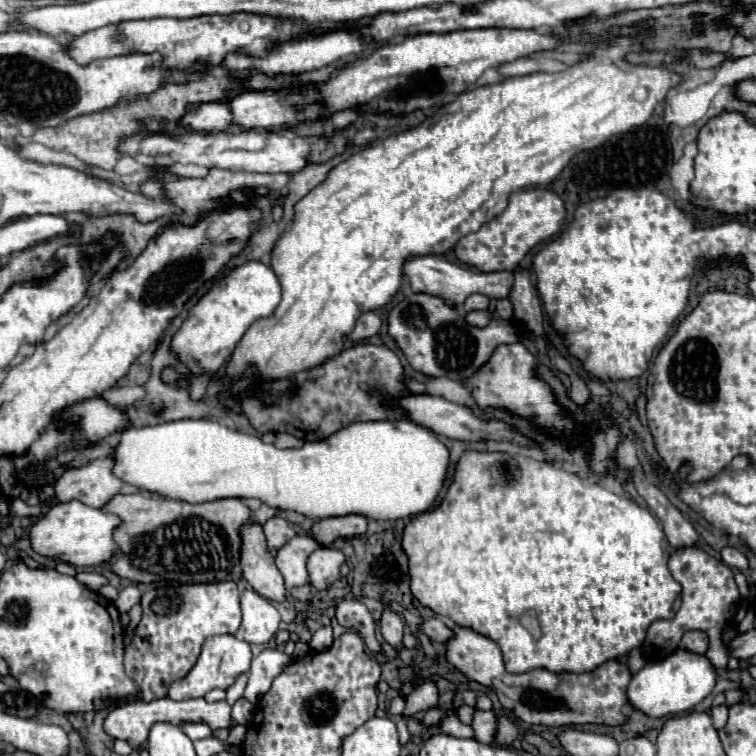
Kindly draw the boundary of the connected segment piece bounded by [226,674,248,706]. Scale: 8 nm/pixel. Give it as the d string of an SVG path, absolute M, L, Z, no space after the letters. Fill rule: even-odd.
M242 674L242 676L238 676L238 680L228 688L228 696L226 696L226 702L232 706L240 696L242 696L242 692L244 692L244 688L246 688L246 682L248 682L248 674Z

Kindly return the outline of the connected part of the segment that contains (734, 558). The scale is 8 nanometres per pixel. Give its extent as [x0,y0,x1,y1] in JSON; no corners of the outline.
[721,546,749,571]

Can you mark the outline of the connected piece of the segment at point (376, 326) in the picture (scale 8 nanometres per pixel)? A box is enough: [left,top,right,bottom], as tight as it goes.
[348,312,382,342]

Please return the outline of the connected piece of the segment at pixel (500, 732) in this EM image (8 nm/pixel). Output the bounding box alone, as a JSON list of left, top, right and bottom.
[496,716,518,746]

